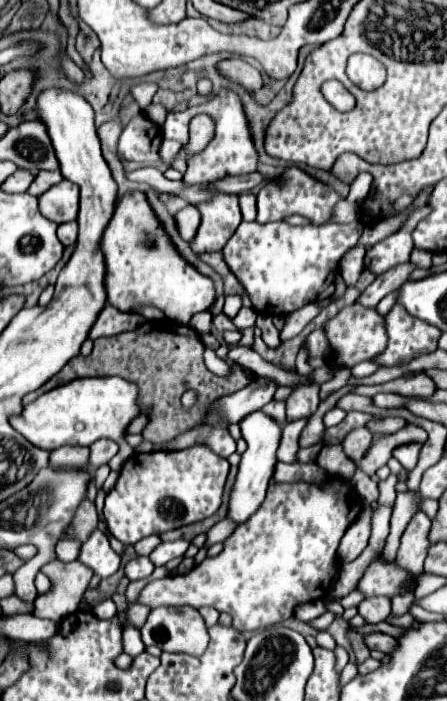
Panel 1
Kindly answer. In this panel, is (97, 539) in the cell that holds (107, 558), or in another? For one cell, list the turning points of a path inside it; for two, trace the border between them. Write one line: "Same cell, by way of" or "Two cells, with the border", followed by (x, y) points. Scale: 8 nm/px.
Same cell, by way of (94, 551)

